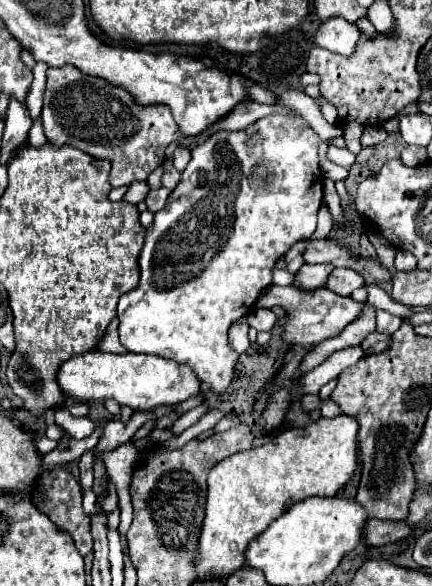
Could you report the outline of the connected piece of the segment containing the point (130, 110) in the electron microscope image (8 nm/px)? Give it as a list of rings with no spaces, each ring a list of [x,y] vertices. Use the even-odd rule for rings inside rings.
[[[64,65],[60,69],[50,67],[46,75],[48,75],[48,81],[46,81],[46,93],[44,93],[42,123],[44,123],[46,139],[50,143],[54,145],[66,143],[96,159],[108,159],[112,163],[112,173],[110,173],[112,187],[130,185],[134,181],[146,181],[146,177],[158,165],[164,163],[164,151],[178,135],[178,125],[166,105],[140,105],[134,101],[134,97],[126,89],[106,83],[106,79],[84,75],[74,65]]]

